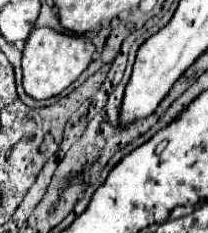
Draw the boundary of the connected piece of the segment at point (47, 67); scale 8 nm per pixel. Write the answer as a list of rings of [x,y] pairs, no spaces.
[[[42,27],[34,29],[26,41],[22,69],[24,69],[24,89],[32,99],[50,99],[60,95],[68,85],[72,85],[82,71],[92,63],[94,45],[80,35],[66,35],[54,29]]]

